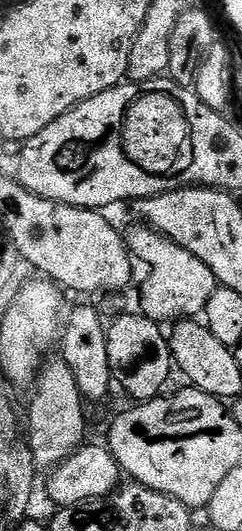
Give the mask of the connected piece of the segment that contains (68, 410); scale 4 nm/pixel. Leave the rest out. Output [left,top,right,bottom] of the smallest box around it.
[26,359,86,470]

